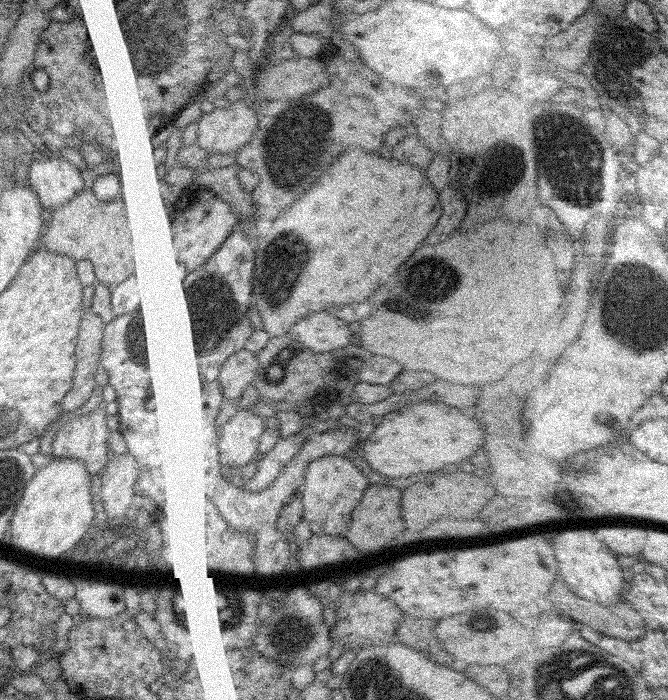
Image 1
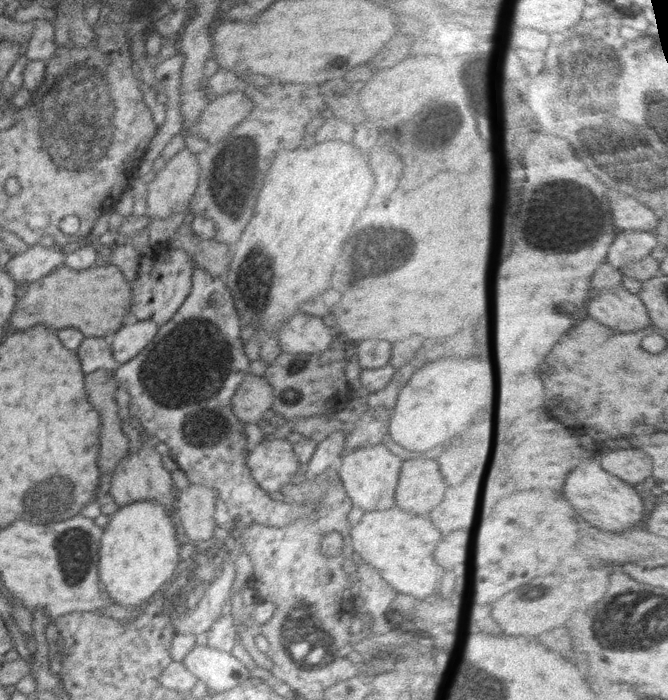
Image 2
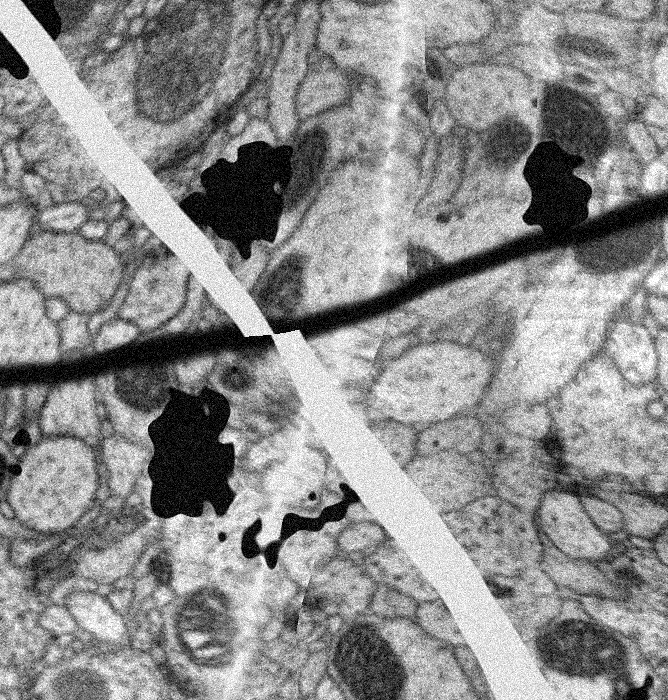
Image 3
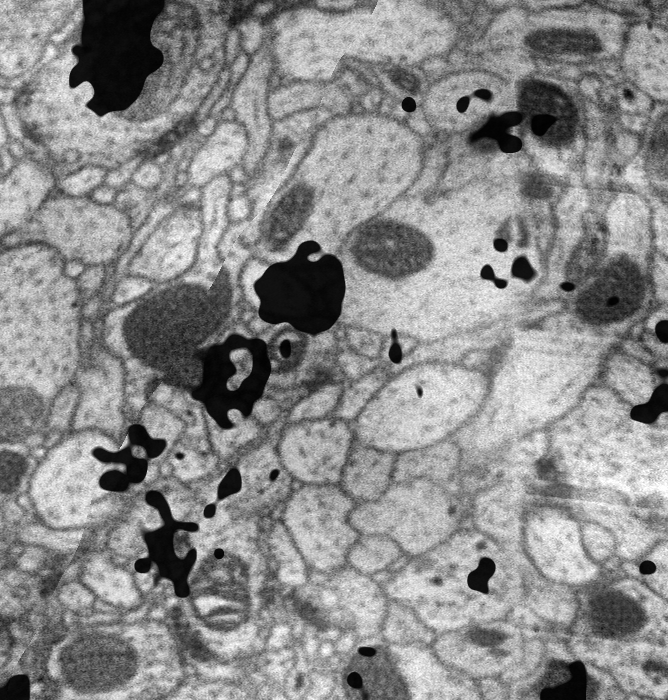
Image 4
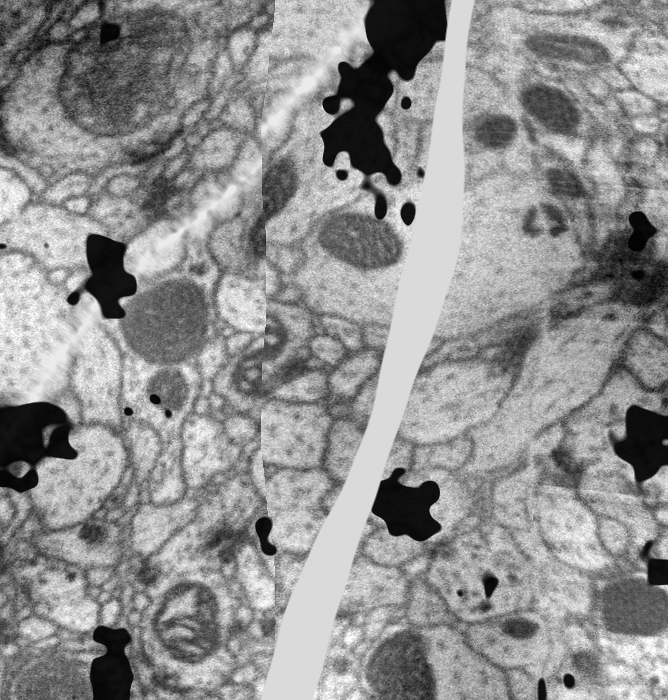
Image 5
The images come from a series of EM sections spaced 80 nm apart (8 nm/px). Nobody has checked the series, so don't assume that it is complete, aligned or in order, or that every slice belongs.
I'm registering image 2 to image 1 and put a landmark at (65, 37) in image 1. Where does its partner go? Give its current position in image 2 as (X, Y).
(26, 140)

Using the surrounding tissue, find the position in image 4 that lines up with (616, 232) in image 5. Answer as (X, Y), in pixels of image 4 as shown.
(579, 241)

